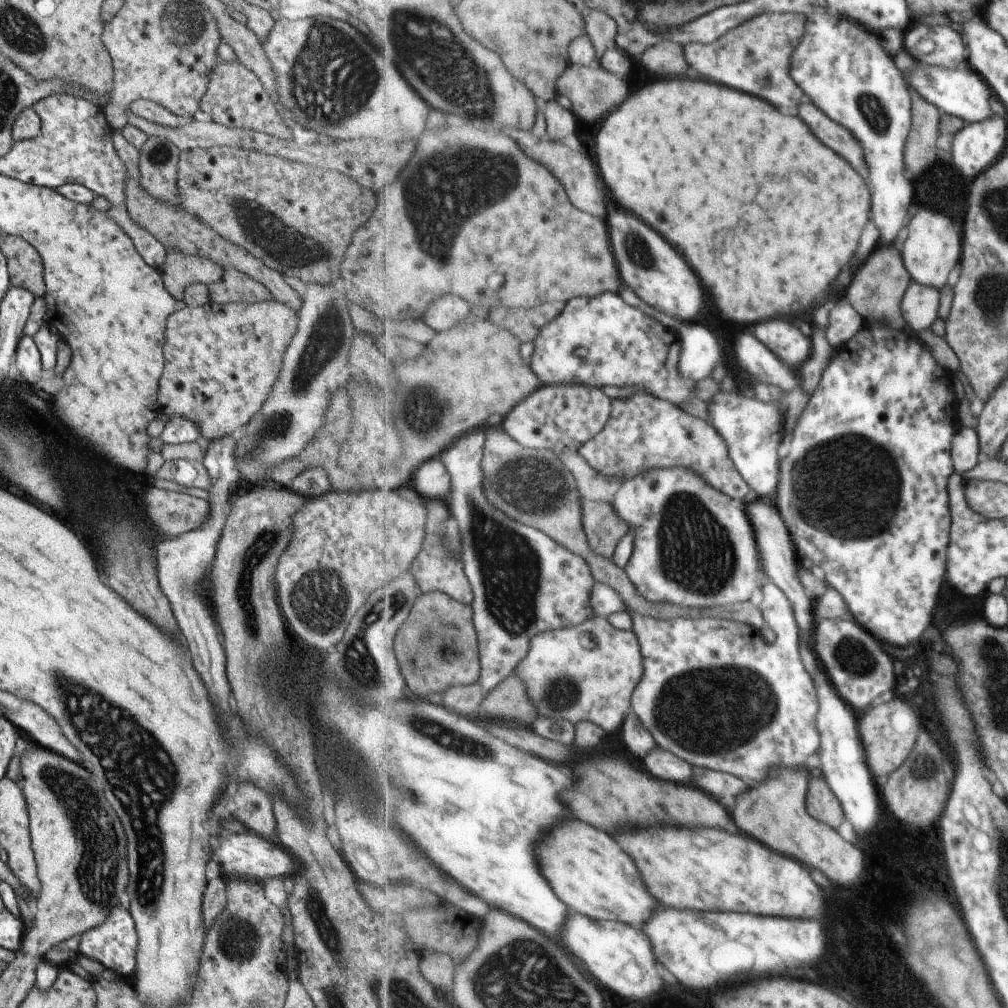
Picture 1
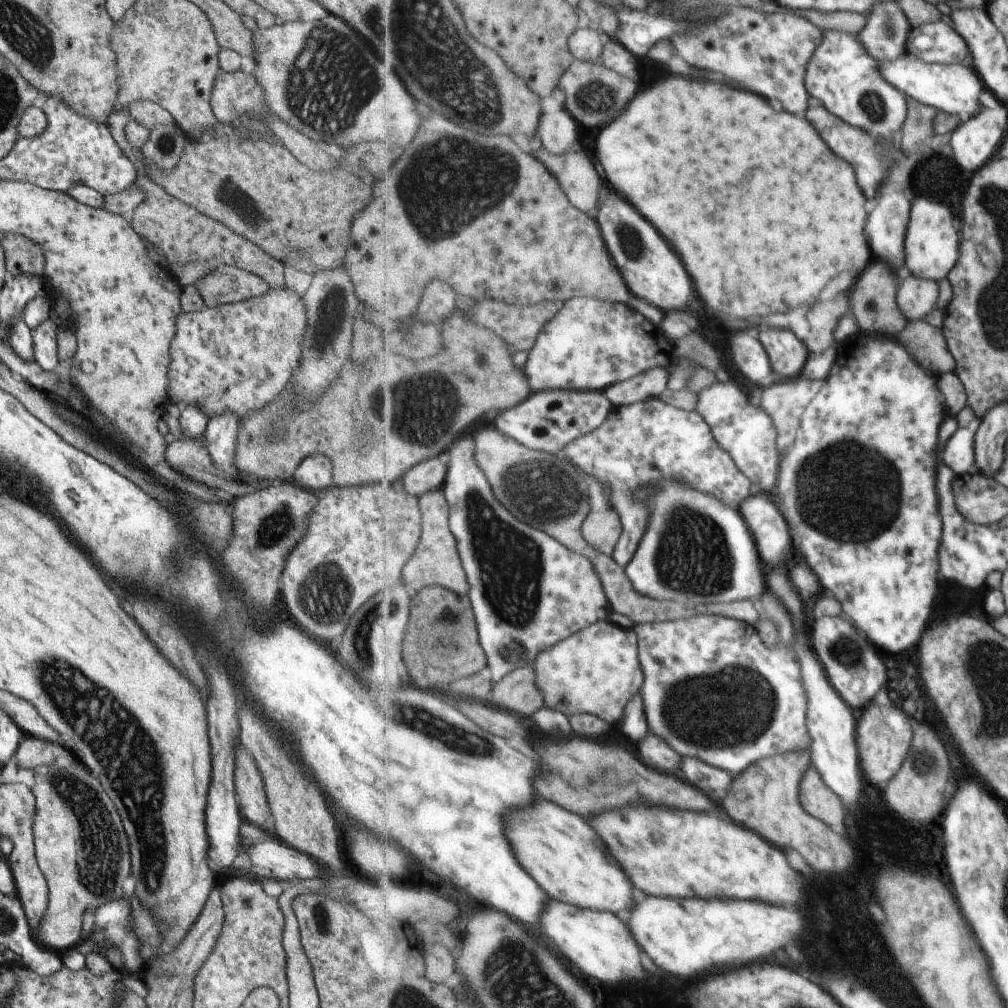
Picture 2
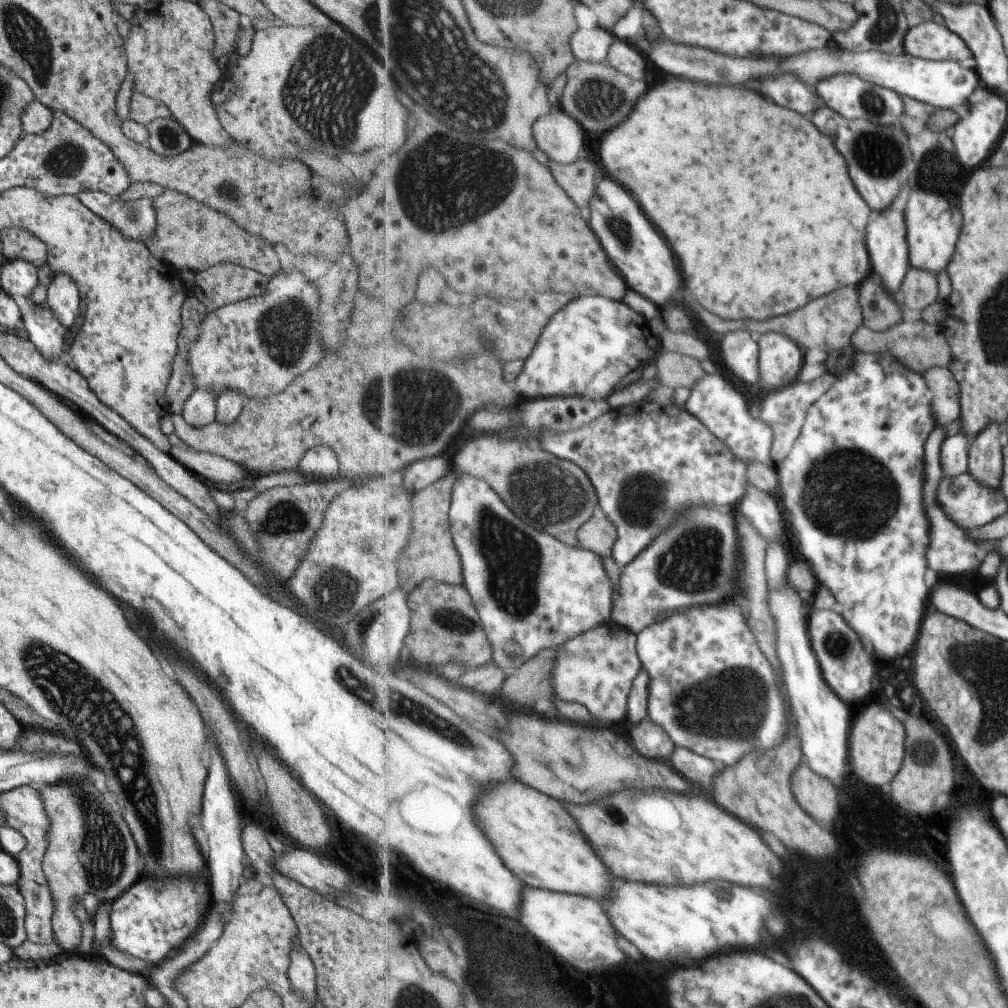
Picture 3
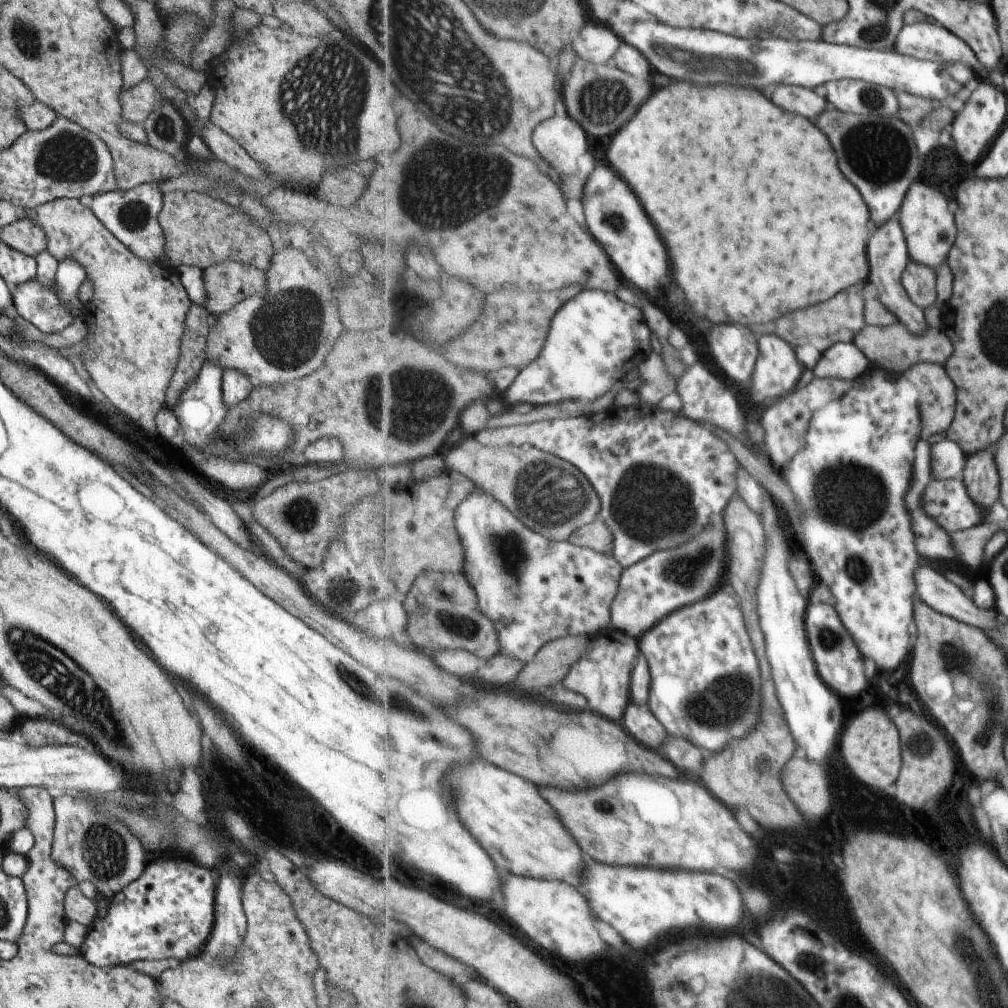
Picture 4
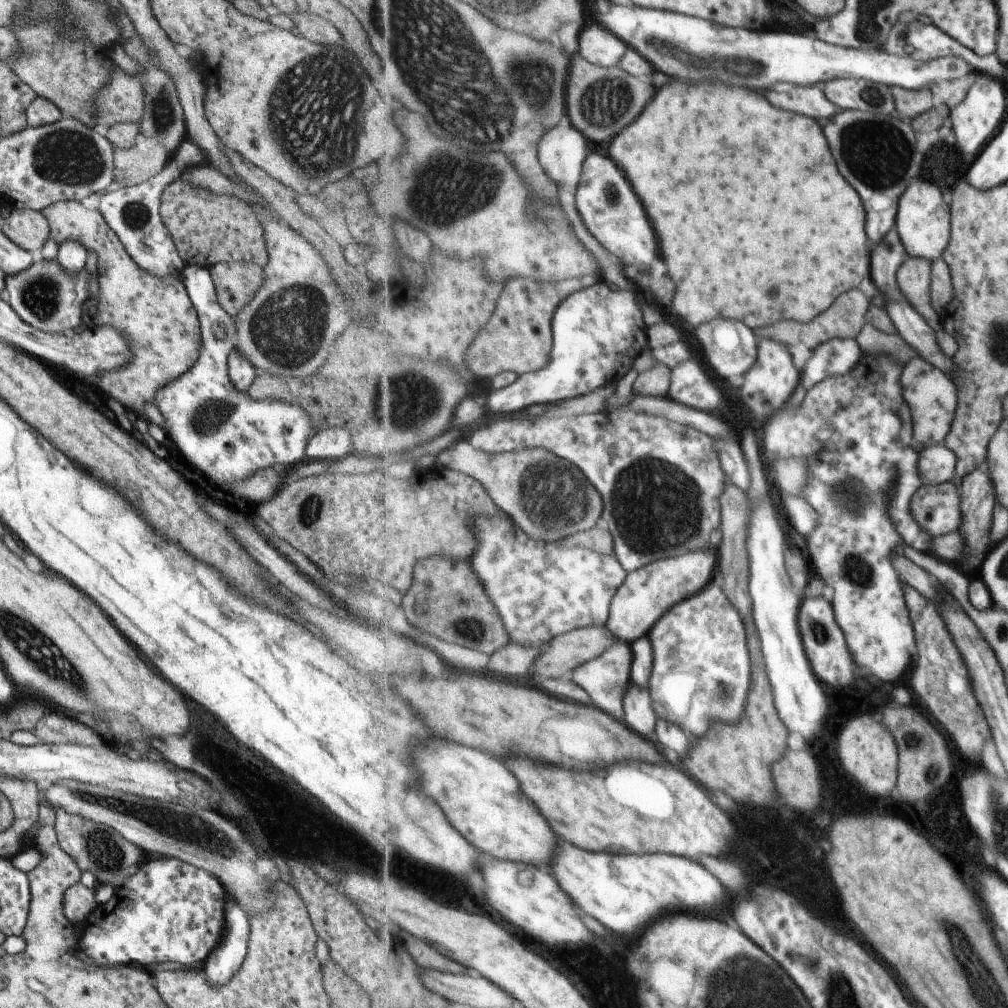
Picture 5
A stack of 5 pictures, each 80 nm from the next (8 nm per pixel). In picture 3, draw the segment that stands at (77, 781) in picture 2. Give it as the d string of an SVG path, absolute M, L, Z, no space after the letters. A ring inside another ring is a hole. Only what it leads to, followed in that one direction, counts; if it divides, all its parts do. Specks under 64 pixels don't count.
M70 779L60 785L39 788L48 819L50 829L48 832L48 843L42 858L42 871L48 880L50 895L54 900L54 911L52 912L52 933L54 941L64 949L65 953L75 952L81 944L82 930L79 921L72 913L72 908L85 892L90 892L98 900L103 898L111 902L121 893L124 893L133 883L139 880L140 868L138 850L135 841L131 838L131 832L127 824L111 812L103 796L95 790L91 780Z

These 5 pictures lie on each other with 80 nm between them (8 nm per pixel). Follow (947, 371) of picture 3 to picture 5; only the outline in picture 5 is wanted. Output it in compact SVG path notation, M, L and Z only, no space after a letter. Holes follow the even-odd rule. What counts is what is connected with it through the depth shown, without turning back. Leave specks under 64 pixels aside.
M920 356L914 357L906 364L901 385L905 401L909 402L909 408L913 408L913 418L915 418L913 441L923 444L924 448L944 443L951 433L952 424L956 418L958 386L947 374Z

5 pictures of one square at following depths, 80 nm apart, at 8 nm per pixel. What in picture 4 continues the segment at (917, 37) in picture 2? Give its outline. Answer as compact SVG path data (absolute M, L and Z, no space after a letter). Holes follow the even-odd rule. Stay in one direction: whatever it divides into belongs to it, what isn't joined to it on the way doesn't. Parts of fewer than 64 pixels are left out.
M916 22L912 25L905 25L905 28L901 30L900 36L897 37L895 51L900 52L904 55L909 55L910 57L921 59L927 59L928 61L939 61L939 62L964 62L969 67L979 71L979 77L984 77L989 80L997 80L999 82L1003 80L1003 68L999 65L997 70L989 70L987 65L983 65L980 59L976 55L976 52L972 49L969 44L967 44L960 36L953 34L950 30L947 30L944 26L939 23L931 24L931 22Z

